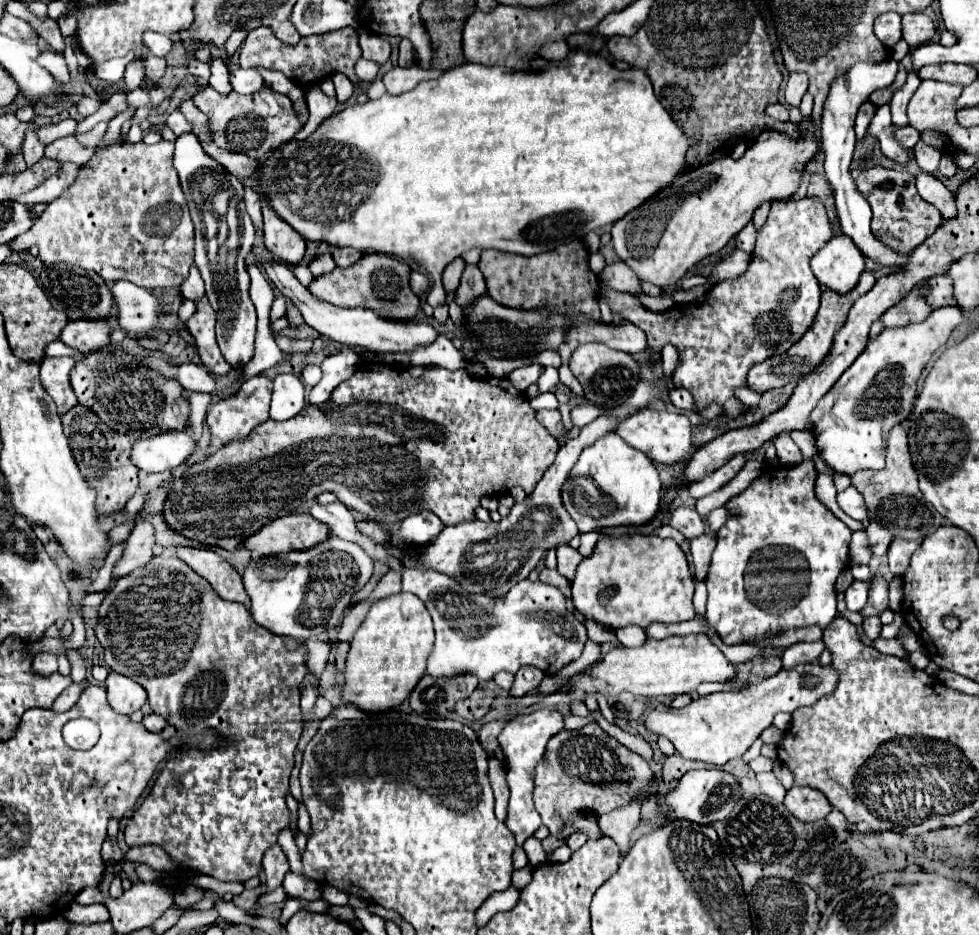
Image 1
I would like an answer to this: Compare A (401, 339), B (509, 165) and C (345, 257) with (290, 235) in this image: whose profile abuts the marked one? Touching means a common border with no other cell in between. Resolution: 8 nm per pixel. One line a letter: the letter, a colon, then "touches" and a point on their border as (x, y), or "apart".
A: touches (278, 260)
B: touches (285, 221)
C: apart

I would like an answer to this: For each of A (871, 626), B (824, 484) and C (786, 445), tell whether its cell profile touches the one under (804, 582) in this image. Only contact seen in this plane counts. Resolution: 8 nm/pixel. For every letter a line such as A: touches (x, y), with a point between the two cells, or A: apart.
A: apart
B: touches (827, 507)
C: touches (790, 466)

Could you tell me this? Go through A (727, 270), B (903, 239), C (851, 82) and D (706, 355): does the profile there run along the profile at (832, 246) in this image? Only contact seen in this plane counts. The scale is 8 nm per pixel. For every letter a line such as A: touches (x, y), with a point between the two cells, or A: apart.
A: apart
B: apart
C: touches (854, 243)
D: touches (811, 259)

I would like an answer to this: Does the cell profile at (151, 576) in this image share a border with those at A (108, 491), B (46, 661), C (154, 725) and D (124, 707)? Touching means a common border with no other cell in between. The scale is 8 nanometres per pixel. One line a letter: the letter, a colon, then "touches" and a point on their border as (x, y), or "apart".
A: apart
B: apart
C: touches (161, 716)
D: touches (133, 680)

